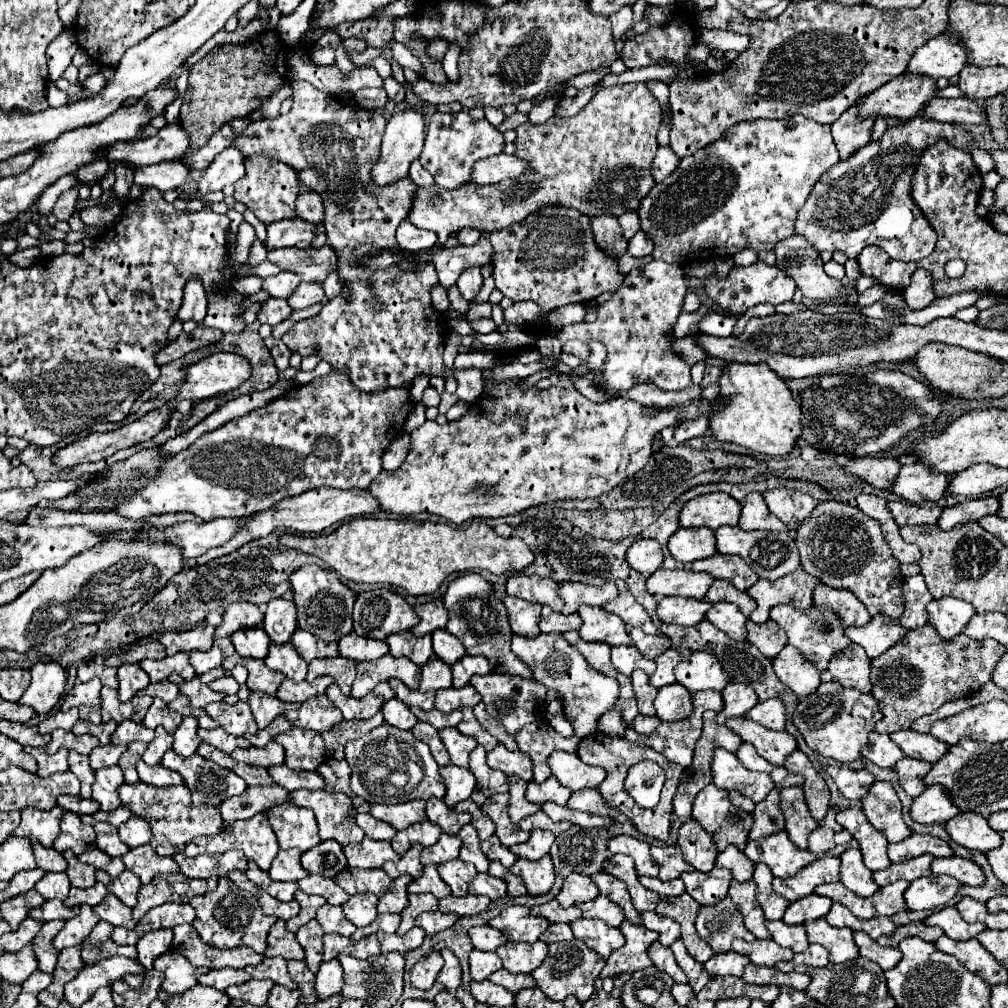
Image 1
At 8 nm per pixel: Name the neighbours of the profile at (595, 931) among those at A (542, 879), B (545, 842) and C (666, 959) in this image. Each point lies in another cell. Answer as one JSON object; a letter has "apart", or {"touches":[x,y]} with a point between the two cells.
{"A":"apart","B":"apart","C":"apart"}

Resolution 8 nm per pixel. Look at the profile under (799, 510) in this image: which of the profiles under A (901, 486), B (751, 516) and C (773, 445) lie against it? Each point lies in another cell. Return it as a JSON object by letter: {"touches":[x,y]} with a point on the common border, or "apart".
{"A":"apart","B":{"touches":[774,514]},"C":"apart"}

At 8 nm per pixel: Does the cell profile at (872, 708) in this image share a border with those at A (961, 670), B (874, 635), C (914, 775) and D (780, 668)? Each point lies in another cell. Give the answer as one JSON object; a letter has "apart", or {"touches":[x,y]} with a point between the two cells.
{"A":{"touches":[878,709]},"B":"apart","C":"apart","D":{"touches":[812,692]}}

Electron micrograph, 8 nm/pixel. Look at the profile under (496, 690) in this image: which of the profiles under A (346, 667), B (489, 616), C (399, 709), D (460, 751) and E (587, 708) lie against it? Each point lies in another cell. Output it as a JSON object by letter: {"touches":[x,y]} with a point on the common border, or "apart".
{"A":"apart","B":{"touches":[513,674]},"C":"apart","D":"apart","E":{"touches":[541,683]}}

